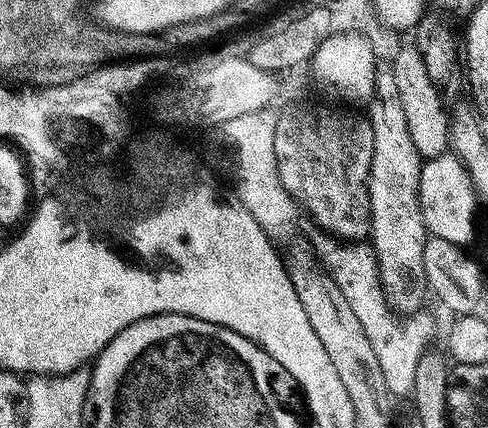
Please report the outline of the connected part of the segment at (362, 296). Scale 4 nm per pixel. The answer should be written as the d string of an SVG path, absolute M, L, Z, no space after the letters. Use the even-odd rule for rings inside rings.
M321 235L317 245L315 244L315 252L335 283L339 283L339 289L343 291L347 303L351 303L351 311L355 311L359 323L363 323L363 331L367 331L367 339L371 339L371 347L375 347L375 359L379 359L379 367L390 394L412 394L419 359L423 359L423 355L430 352L432 346L429 345L433 341L432 315L428 311L422 311L402 320L394 311L385 296L385 288L381 285L381 271L372 244L350 243Z

